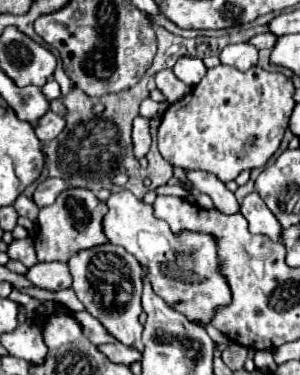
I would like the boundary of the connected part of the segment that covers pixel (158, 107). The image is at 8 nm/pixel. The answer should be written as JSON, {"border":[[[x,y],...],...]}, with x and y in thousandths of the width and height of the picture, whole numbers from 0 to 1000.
{"border":[[[480,264],[473,280],[467,280],[467,307],[487,312],[487,317],[507,317],[520,307],[540,307],[553,291],[560,291],[560,269],[513,269],[513,264]]]}

